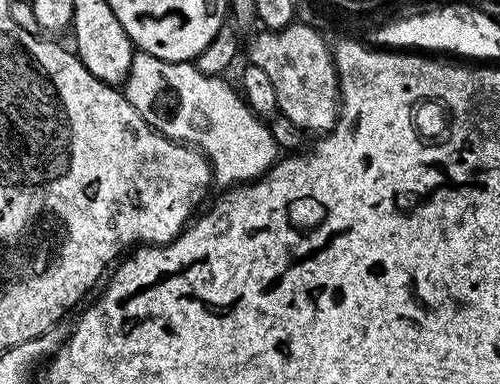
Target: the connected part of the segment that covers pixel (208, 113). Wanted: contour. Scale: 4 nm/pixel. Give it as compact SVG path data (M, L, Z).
M137 51L124 81L123 95L153 129L181 144L196 148L210 163L211 179L220 188L231 188L259 178L277 163L280 149L269 127L247 106L241 93L220 76L206 76L191 61L172 63Z

